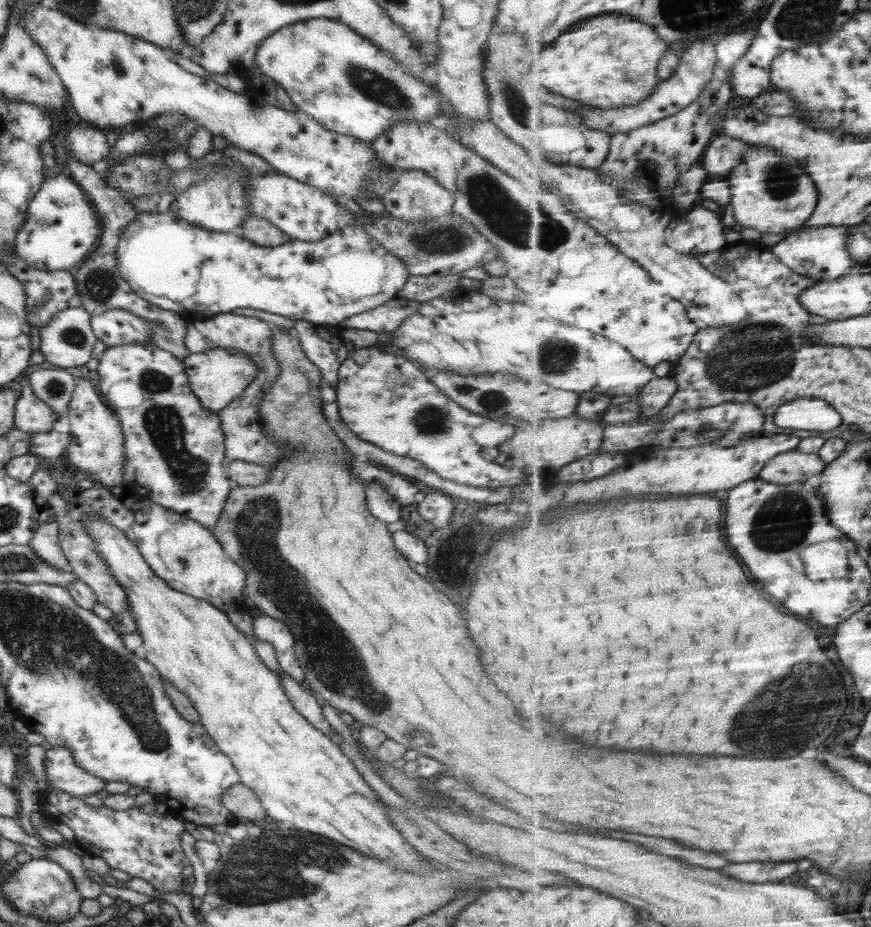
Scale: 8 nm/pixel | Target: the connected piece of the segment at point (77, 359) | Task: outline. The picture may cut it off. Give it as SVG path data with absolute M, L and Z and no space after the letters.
M84 307L66 308L58 312L46 326L39 328L40 346L39 350L44 355L44 360L55 364L58 368L67 369L74 366L76 370L82 368L90 358L94 356L92 348L96 344L96 335L90 324L91 315Z

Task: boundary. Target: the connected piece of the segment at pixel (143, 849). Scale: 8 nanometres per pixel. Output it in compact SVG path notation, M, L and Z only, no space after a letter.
M50 781L47 784L48 791L41 794L39 808L42 808L42 814L49 824L67 824L74 831L76 843L91 856L103 858L110 869L142 878L162 895L182 891L182 869L186 864L186 856L180 845L180 836L188 827L184 819L172 814L146 814L135 806L128 811L112 810L104 804L92 806L81 797L52 787Z

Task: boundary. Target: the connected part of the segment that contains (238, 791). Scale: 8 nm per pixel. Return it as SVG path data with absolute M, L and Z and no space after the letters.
M242 783L233 784L222 793L222 805L233 813L234 817L242 817L244 821L267 816L255 791Z

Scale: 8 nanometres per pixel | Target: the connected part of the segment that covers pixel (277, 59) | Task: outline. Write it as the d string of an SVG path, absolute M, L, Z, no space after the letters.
M303 19L264 38L256 50L253 66L286 91L296 110L312 116L328 130L369 143L376 142L382 133L398 121L430 121L431 118L440 116L442 94L438 86L430 86L414 78L404 66L394 62L387 53L369 41L356 34L352 27L336 19Z

